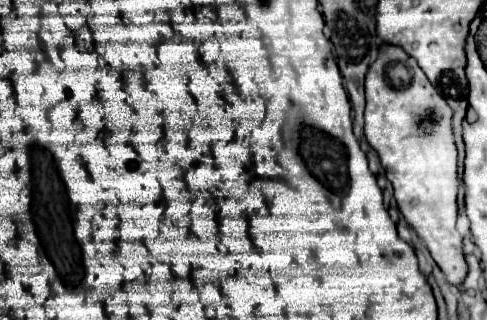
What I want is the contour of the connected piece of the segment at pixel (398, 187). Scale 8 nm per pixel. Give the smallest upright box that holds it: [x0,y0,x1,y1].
[365,46,467,288]

